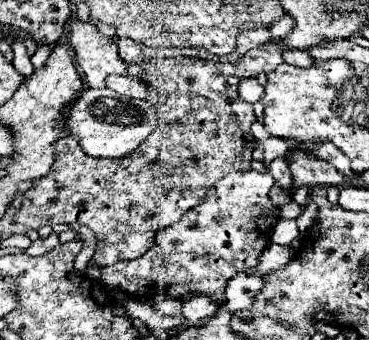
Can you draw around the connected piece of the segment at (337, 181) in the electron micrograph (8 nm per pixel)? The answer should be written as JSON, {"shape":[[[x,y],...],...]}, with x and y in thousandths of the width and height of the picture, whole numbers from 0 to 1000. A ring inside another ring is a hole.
{"shape":[[[778,412],[778,459],[789,471],[783,500],[799,529],[799,553],[816,547],[930,547],[935,524],[886,476],[870,465],[854,465],[832,447],[821,418]]]}

